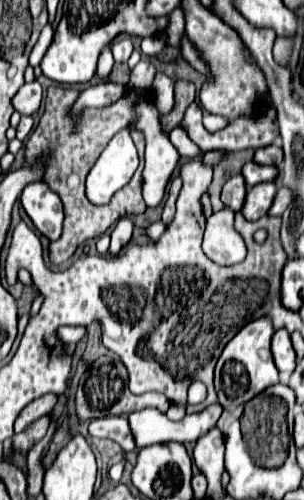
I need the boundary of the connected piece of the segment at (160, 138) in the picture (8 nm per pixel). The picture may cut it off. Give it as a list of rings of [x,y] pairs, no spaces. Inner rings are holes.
[[[139,101],[138,114],[136,114],[135,128],[144,132],[145,143],[145,169],[143,169],[143,199],[147,203],[147,207],[155,207],[161,203],[163,195],[165,195],[165,187],[167,181],[179,161],[179,153],[173,149],[171,141],[169,141],[169,133],[163,131],[163,125],[159,121],[159,112],[153,101]]]

